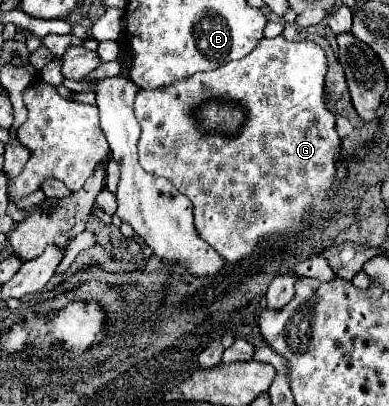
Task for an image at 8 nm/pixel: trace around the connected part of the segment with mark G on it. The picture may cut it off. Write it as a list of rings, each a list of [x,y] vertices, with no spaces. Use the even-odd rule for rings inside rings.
[[[282,35],[274,37],[274,39],[262,39],[244,59],[240,61],[230,61],[214,71],[208,73],[196,73],[190,79],[178,81],[172,87],[162,87],[162,89],[154,89],[154,91],[144,91],[140,89],[136,93],[136,101],[134,101],[134,115],[142,127],[142,135],[138,141],[138,161],[140,165],[144,165],[144,169],[148,173],[166,177],[168,181],[172,181],[176,185],[178,191],[182,191],[192,203],[194,203],[194,225],[198,235],[212,245],[226,261],[238,261],[246,255],[252,255],[260,243],[262,237],[268,237],[272,233],[280,233],[280,235],[288,235],[294,229],[300,229],[302,225],[306,225],[312,217],[322,219],[322,213],[336,213],[338,205],[336,201],[328,199],[328,193],[334,189],[334,173],[336,173],[336,151],[340,151],[340,137],[336,133],[336,117],[332,111],[326,109],[326,97],[324,97],[324,75],[326,75],[326,55],[322,51],[320,45],[316,45],[314,41],[286,41]],[[214,97],[224,97],[228,101],[234,103],[242,103],[244,111],[246,111],[246,121],[240,127],[238,135],[234,137],[226,137],[220,133],[204,133],[196,121],[196,109]]]

